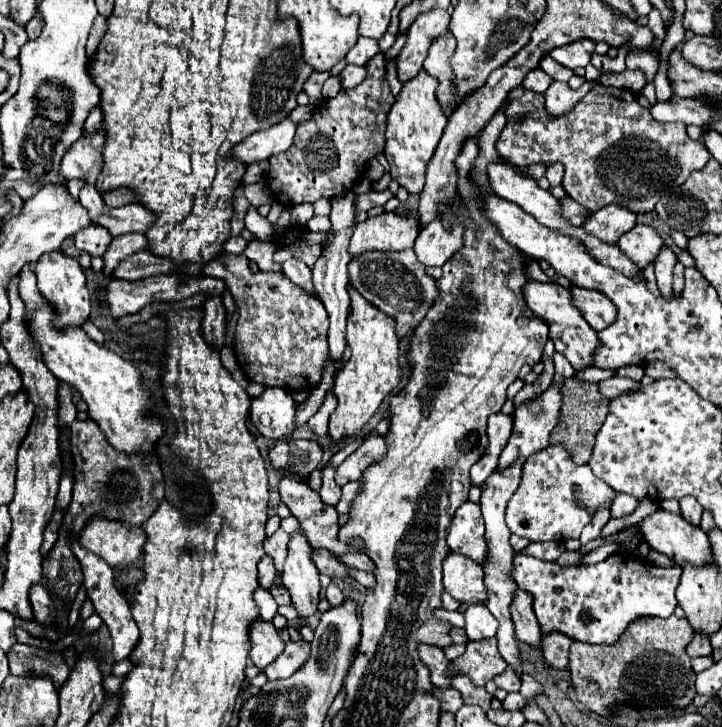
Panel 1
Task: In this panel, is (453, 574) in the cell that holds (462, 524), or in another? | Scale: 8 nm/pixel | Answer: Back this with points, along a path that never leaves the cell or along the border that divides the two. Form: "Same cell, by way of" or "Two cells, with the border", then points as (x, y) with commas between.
Two cells, with the border (451, 551), (455, 552), (456, 554), (465, 556), (467, 559), (473, 560), (475, 563), (483, 565)

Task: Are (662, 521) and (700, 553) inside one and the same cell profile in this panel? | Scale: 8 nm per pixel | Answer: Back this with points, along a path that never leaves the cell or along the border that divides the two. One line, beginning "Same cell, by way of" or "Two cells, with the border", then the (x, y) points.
Same cell, by way of (678, 539)

